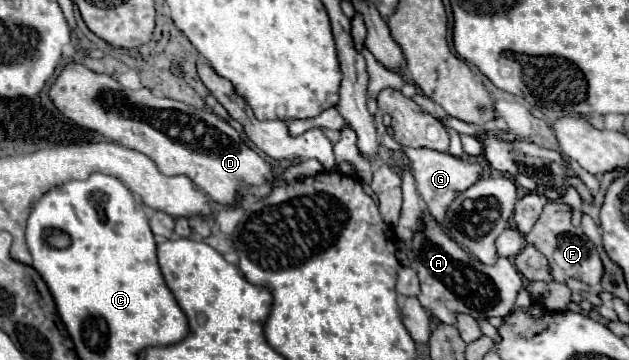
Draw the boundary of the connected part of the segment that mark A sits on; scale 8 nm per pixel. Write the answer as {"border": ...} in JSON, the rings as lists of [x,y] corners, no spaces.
{"border":[[[424,214],[422,232],[414,234],[410,242],[414,252],[414,268],[420,276],[420,302],[440,322],[456,324],[456,314],[470,314],[476,320],[488,320],[492,316],[508,316],[514,308],[516,296],[522,288],[522,274],[512,260],[498,258],[494,266],[472,260],[440,226]]]}

